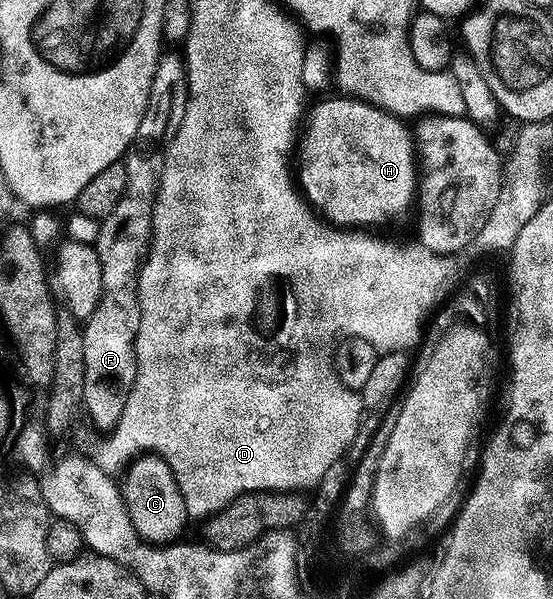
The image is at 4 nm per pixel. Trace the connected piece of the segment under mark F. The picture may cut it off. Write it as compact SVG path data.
M161 54L154 69L154 81L150 81L146 113L142 113L136 139L122 160L126 169L126 189L122 192L122 201L114 205L114 213L99 220L100 232L94 246L102 265L102 291L94 313L87 316L82 327L86 357L83 410L86 415L88 411L89 417L103 429L111 429L118 421L134 385L136 334L140 320L136 282L140 276L140 264L152 243L152 214L162 177L164 149L174 133L178 133L178 125L182 125L187 100L188 69L183 58L179 54Z

